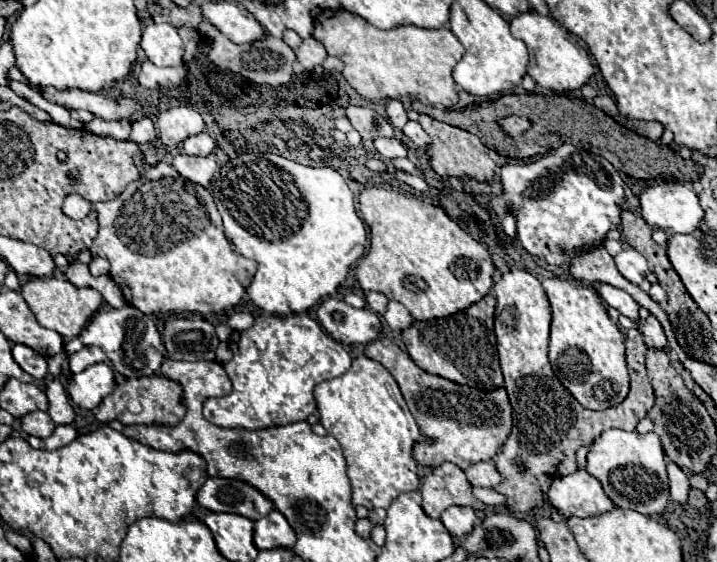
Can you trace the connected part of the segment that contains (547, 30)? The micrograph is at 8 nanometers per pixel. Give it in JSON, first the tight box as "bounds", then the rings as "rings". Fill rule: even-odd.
{"bounds":[511,12,593,92],"rings":[[[525,12],[511,20],[511,34],[527,44],[529,64],[527,74],[547,90],[555,92],[571,92],[581,88],[593,76],[593,64],[589,60],[587,48],[573,40],[573,36],[555,24],[551,16],[541,16],[537,12]]]}

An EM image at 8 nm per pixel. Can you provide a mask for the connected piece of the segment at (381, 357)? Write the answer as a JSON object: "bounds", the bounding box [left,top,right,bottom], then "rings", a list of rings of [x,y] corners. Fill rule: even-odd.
{"bounds":[363,338,513,468],"rings":[[[377,338],[369,342],[363,354],[371,360],[381,362],[391,376],[397,380],[401,394],[413,414],[423,440],[413,446],[413,458],[421,466],[439,466],[443,462],[453,462],[459,468],[469,468],[475,462],[489,462],[499,452],[503,442],[507,440],[513,418],[511,418],[511,404],[507,398],[505,388],[497,388],[491,392],[483,392],[469,386],[453,384],[445,378],[431,376],[421,370],[407,352],[403,352],[397,344],[389,338]]]}

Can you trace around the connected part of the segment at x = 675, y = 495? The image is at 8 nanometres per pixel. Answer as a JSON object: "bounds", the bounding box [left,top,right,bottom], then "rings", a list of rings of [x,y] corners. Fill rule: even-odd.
{"bounds":[667,462,689,504],"rings":[[[667,462],[667,474],[669,474],[669,488],[671,488],[671,500],[685,504],[689,494],[689,478],[687,474],[675,464]]]}

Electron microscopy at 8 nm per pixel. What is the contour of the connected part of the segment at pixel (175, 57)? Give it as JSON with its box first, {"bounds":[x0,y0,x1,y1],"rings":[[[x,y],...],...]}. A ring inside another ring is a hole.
{"bounds":[141,24,183,66],"rings":[[[149,24],[143,30],[141,48],[157,66],[179,66],[183,56],[183,40],[171,24]]]}

